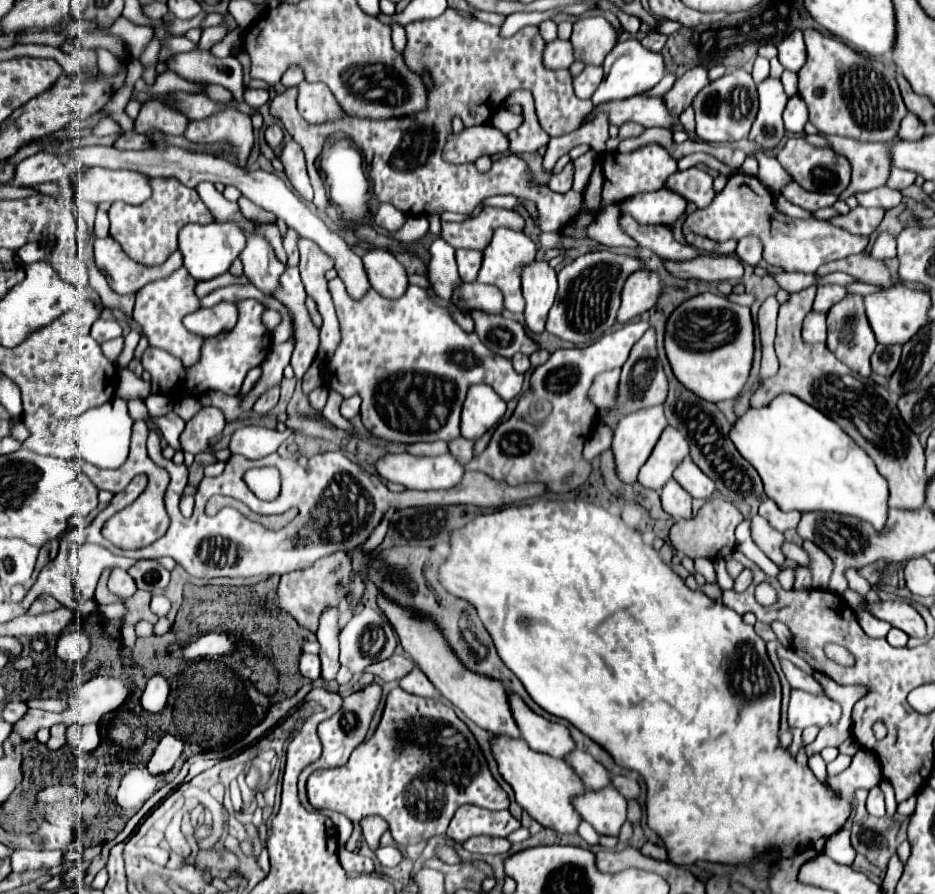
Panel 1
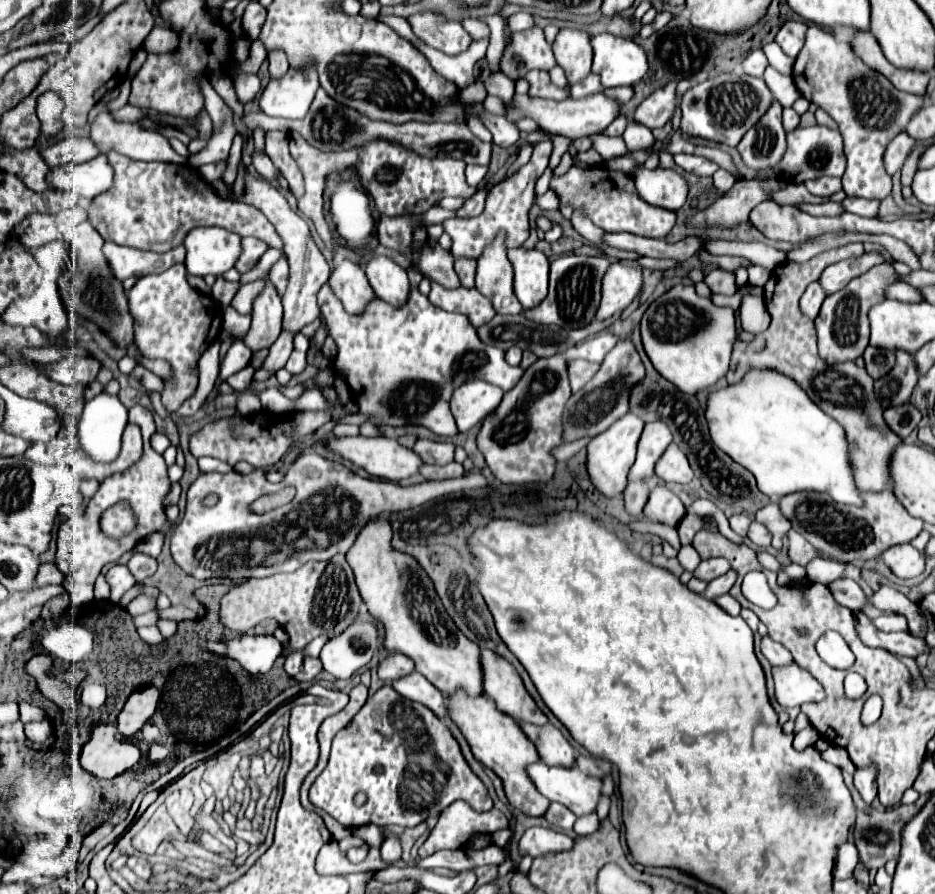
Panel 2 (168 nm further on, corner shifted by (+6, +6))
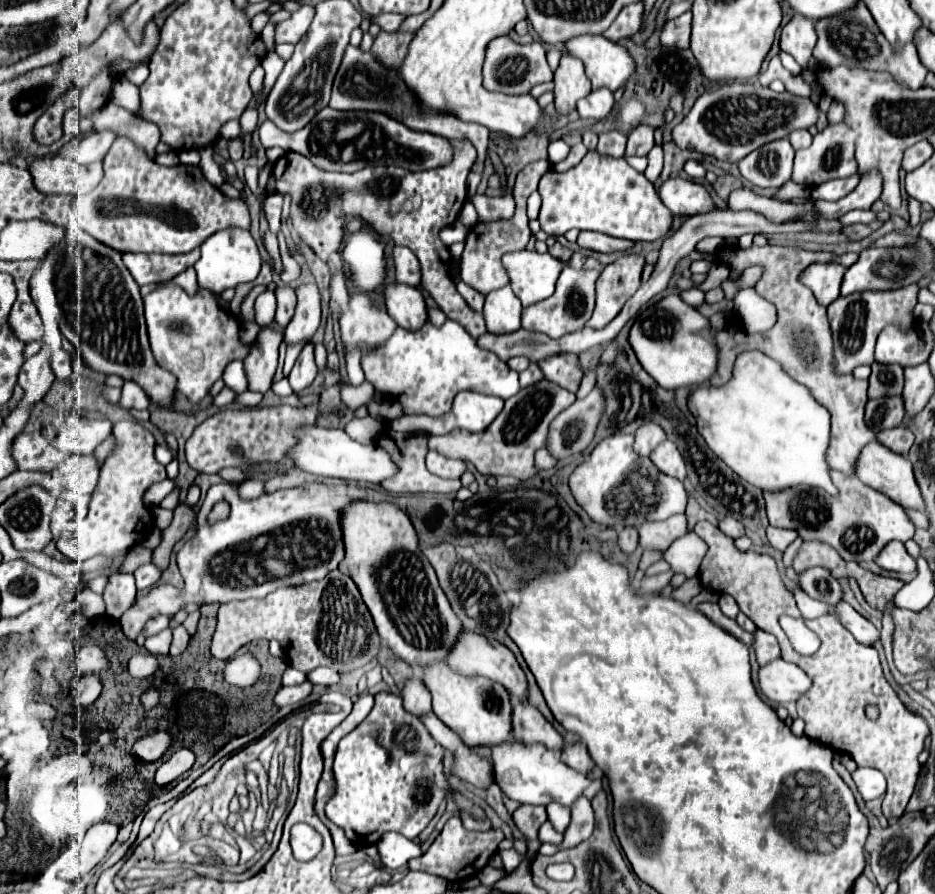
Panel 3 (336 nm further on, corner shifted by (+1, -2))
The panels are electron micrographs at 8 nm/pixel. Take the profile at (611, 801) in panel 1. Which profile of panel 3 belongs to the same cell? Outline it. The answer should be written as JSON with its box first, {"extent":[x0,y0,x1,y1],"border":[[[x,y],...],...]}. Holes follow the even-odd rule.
{"extent":[491,742,591,808],"border":[[[515,742],[511,746],[495,746],[491,748],[491,754],[495,760],[495,782],[509,798],[521,804],[547,806],[551,802],[559,802],[565,808],[571,808],[591,782],[587,776],[565,766],[551,750],[545,750],[543,746],[521,746]]]}

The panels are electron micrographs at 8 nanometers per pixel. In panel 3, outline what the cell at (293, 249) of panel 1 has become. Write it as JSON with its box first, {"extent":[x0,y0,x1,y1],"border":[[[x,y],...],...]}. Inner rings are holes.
{"extent":[275,286,297,328],"border":[[[277,286],[275,296],[277,296],[275,322],[285,328],[289,324],[289,318],[293,316],[293,310],[297,304],[297,294],[295,294],[295,288],[291,288],[291,286]]]}

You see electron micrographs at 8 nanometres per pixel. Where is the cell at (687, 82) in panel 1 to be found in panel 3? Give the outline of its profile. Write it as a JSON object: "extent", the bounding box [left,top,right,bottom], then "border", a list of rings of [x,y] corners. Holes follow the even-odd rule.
{"extent":[625,124,655,156],"border":[[[639,124],[629,134],[629,142],[627,142],[625,156],[645,156],[655,146],[653,134],[655,134],[655,128],[651,128],[649,124]]]}

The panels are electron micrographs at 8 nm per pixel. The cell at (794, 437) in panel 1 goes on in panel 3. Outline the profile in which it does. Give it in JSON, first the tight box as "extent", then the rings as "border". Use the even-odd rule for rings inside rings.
{"extent":[689,350,837,496],"border":[[[753,350],[739,354],[733,370],[733,380],[721,388],[699,386],[689,398],[689,408],[697,416],[697,426],[707,446],[743,480],[761,488],[763,492],[779,492],[791,486],[807,484],[823,488],[837,496],[831,482],[831,468],[827,464],[827,448],[831,438],[831,414],[813,398],[813,394],[795,382],[779,362]]]}

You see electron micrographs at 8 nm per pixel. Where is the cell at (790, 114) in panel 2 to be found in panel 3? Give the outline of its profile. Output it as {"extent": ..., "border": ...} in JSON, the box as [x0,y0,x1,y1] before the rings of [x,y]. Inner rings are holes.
{"extent":[789,130,811,150],"border":[[[793,130],[793,132],[789,134],[789,142],[791,142],[791,146],[793,146],[795,150],[805,148],[805,146],[811,144],[811,134],[809,134],[807,130]]]}

